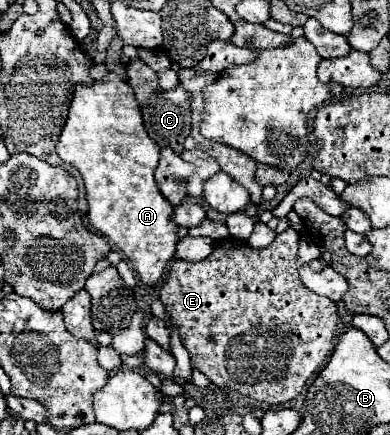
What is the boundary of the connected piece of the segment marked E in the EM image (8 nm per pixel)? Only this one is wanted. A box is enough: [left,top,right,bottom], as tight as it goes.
[159,229,337,405]

